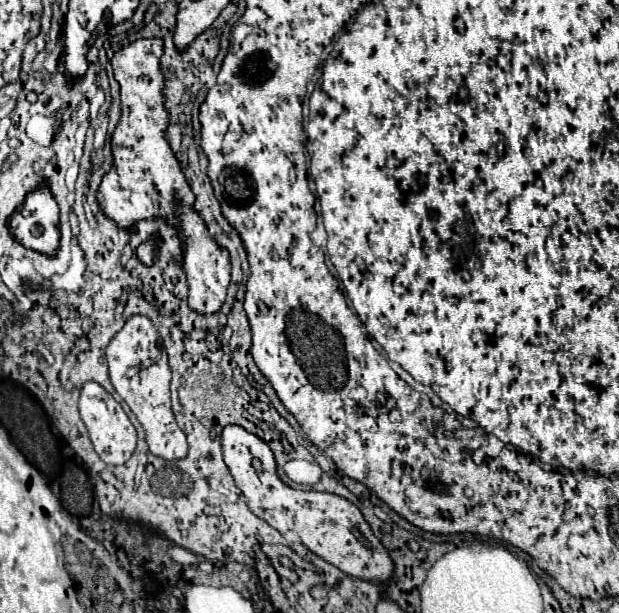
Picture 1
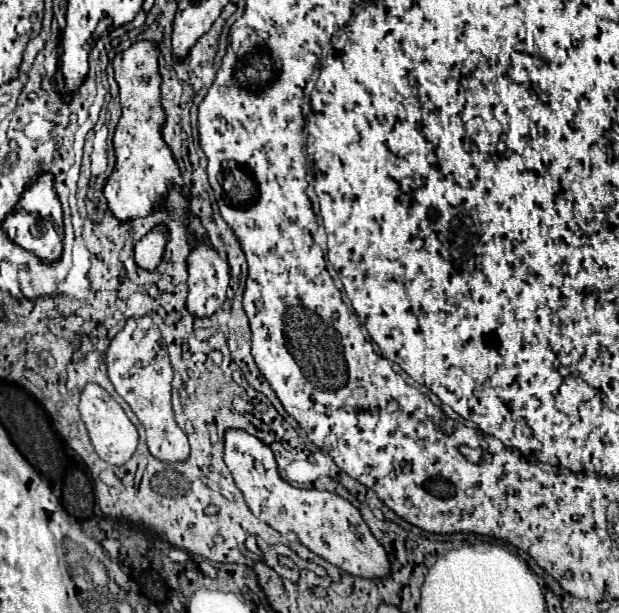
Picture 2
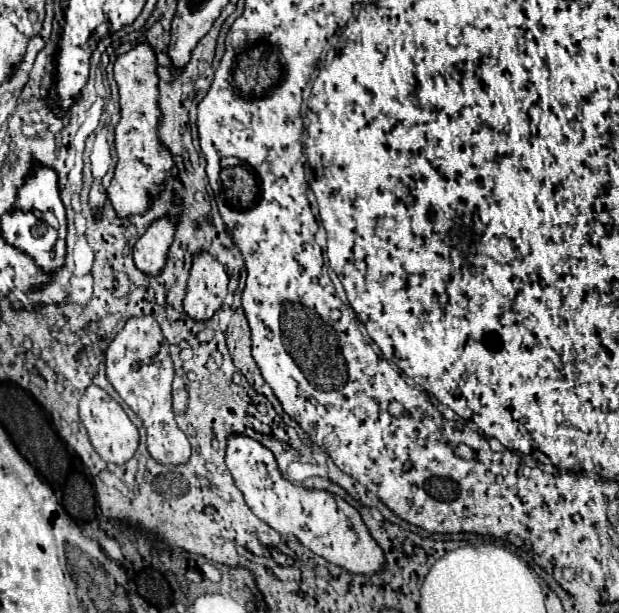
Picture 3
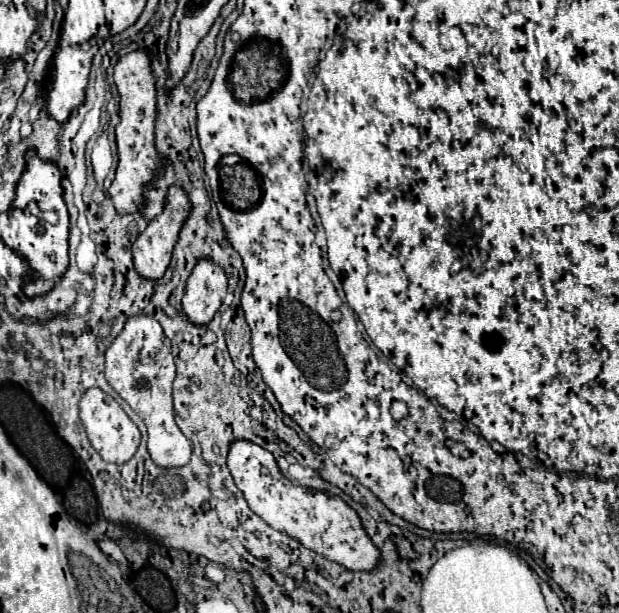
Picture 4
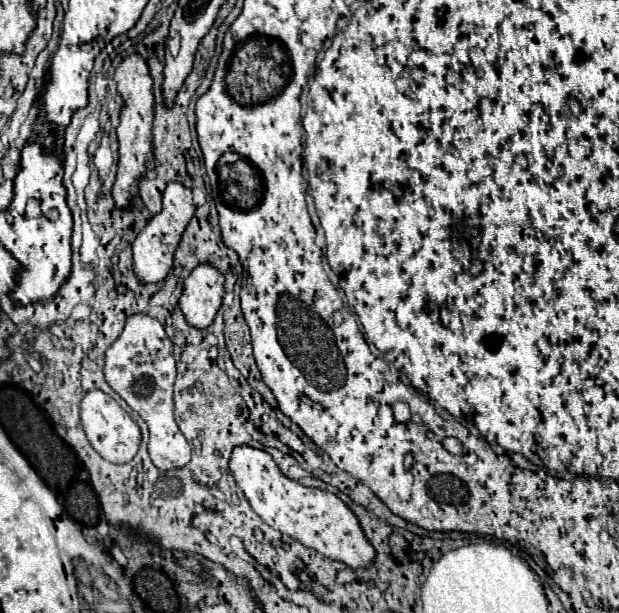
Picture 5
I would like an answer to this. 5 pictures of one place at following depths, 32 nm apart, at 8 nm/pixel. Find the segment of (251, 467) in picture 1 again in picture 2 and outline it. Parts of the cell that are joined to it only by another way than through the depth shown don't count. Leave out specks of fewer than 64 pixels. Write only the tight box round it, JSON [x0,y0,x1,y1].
[224,430,388,578]

